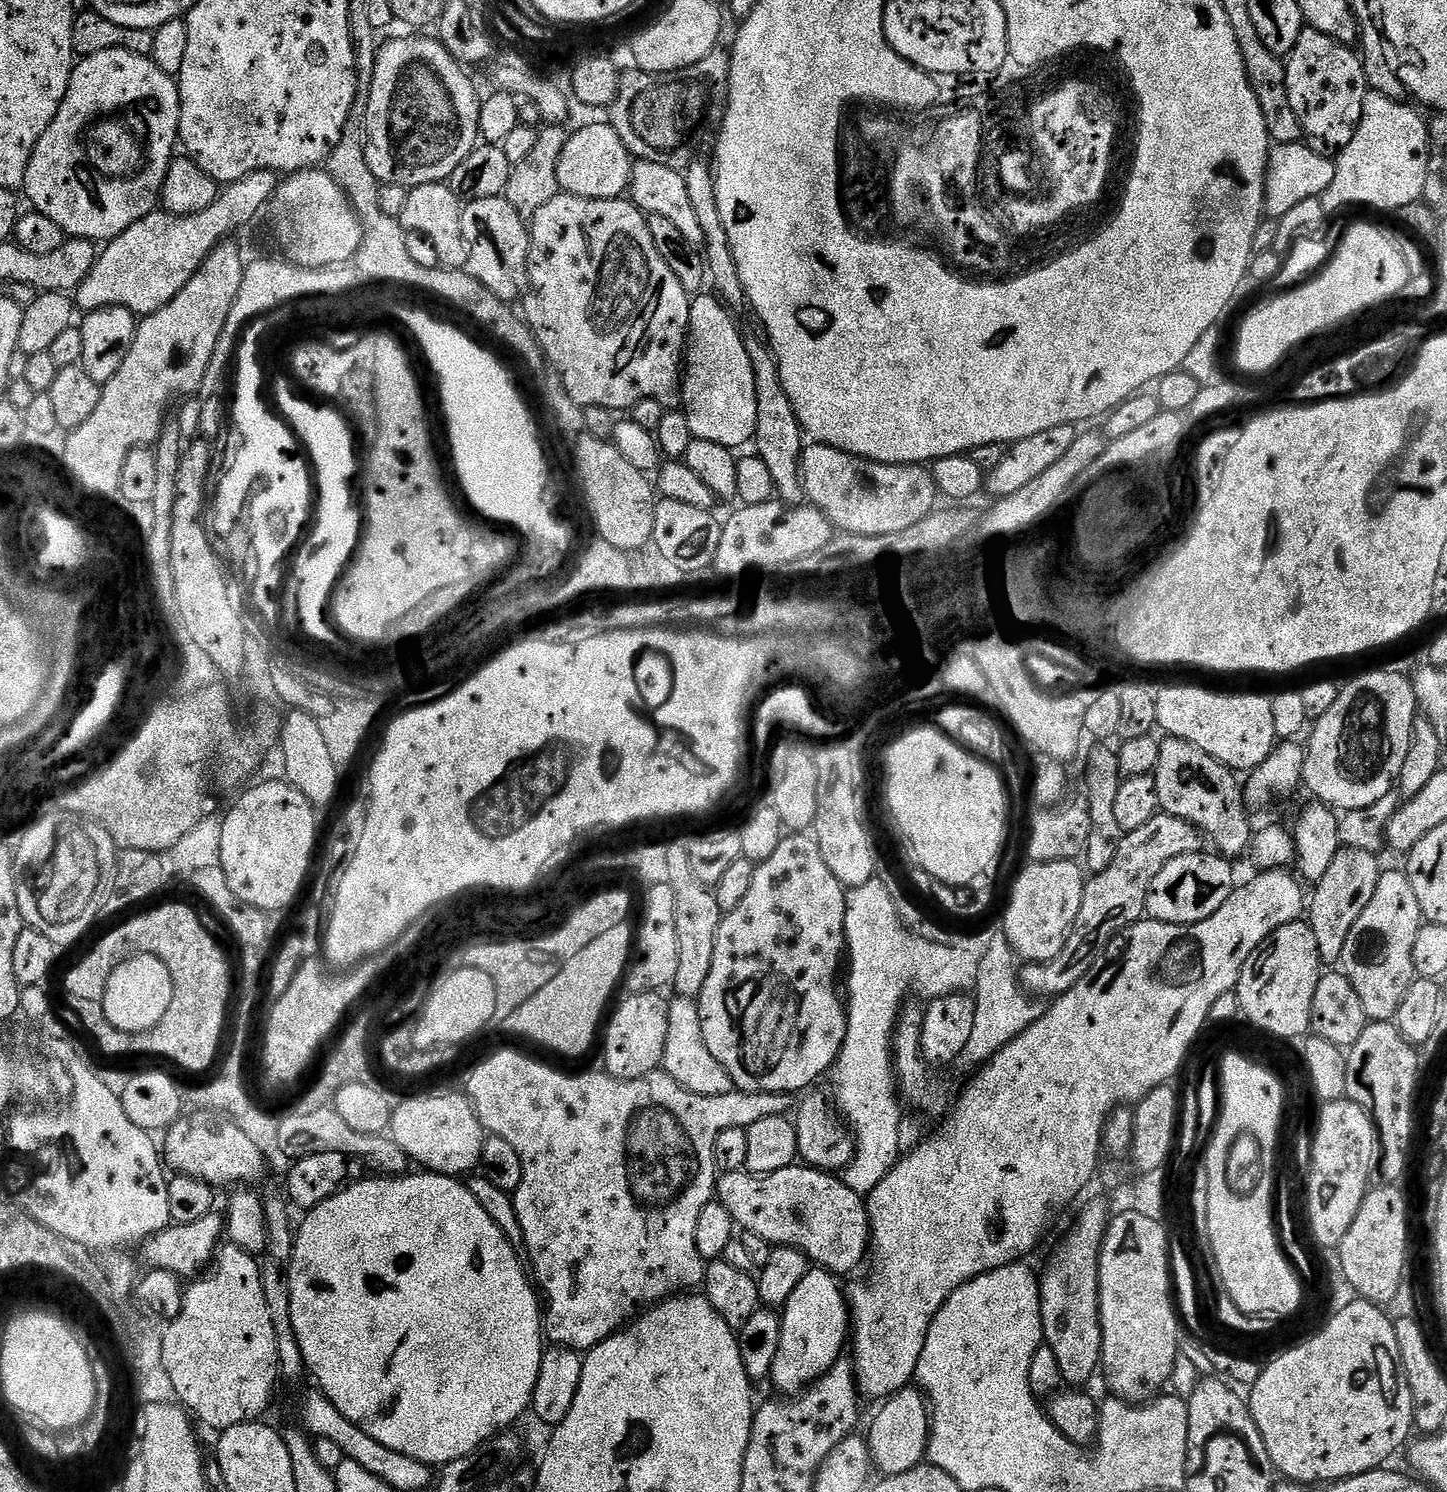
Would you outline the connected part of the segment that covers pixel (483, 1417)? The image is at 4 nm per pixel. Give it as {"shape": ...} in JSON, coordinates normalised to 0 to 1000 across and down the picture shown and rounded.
{"shape":[[[290,784],[288,786],[288,788],[280,787],[267,790],[257,790],[260,791],[252,790],[247,792],[247,794],[243,794],[242,796],[238,796],[234,800],[231,800],[219,810],[212,810],[211,815],[213,816],[208,820],[207,818],[206,822],[204,824],[205,837],[200,849],[200,883],[203,886],[203,894],[206,897],[206,902],[209,905],[209,910],[210,911],[212,922],[214,923],[216,922],[218,924],[218,930],[223,933],[227,939],[232,943],[234,948],[242,950],[242,953],[245,953],[245,956],[247,956],[253,961],[256,961],[256,964],[258,964],[258,966],[264,966],[264,969],[267,969],[275,975],[281,975],[281,977],[289,977],[289,980],[296,983],[302,983],[301,981],[309,983],[313,981],[317,977],[327,975],[330,972],[335,970],[340,963],[346,962],[349,958],[353,958],[351,956],[361,946],[364,947],[366,946],[368,935],[369,934],[369,929],[372,926],[372,918],[375,916],[375,910],[377,905],[377,896],[375,889],[375,874],[372,871],[371,864],[369,863],[366,853],[364,850],[364,853],[362,853],[362,850],[359,848],[360,842],[355,838],[350,830],[350,827],[341,820],[341,818],[330,807],[330,803],[328,803],[328,801],[326,800],[323,793],[319,792],[314,788],[305,788],[303,786]]]}

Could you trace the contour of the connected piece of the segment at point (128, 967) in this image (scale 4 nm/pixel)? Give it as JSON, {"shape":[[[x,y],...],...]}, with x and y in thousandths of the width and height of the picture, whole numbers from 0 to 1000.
{"shape":[[[91,639],[84,643],[76,653],[76,658],[72,662],[72,679],[82,690],[85,692],[103,692],[117,677],[119,656],[117,650],[109,641]]]}

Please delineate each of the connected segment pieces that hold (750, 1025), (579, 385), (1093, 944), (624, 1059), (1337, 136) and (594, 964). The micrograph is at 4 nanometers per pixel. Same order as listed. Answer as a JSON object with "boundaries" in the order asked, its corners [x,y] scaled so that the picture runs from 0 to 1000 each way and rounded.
{"boundaries":[[[[545,559],[532,575],[522,580],[521,592],[513,605],[498,613],[493,645],[482,675],[488,704],[496,709],[511,731],[555,733],[577,714],[586,690],[585,673],[581,663],[578,663],[578,656],[582,654],[581,645],[585,643],[585,601],[583,593],[574,586],[565,564],[558,559]]],[[[386,130],[366,145],[366,160],[368,164],[365,168],[365,194],[361,199],[362,204],[361,214],[364,215],[370,230],[373,231],[375,241],[379,241],[387,251],[386,257],[397,268],[399,273],[415,273],[421,275],[426,273],[436,274],[444,267],[452,267],[460,275],[464,275],[471,268],[471,239],[474,235],[474,226],[477,216],[477,196],[466,186],[466,181],[460,178],[457,170],[452,166],[452,160],[449,160],[448,145],[443,142],[436,133],[414,134]]],[[[800,546],[798,548],[795,548],[795,551],[792,551],[792,554],[786,554],[786,556],[777,558],[775,564],[773,567],[773,572],[770,572],[770,578],[767,578],[767,580],[764,580],[764,583],[757,585],[750,592],[748,607],[745,607],[745,615],[742,615],[734,637],[727,643],[724,644],[723,647],[706,648],[704,649],[705,662],[713,669],[722,669],[721,668],[729,669],[742,662],[748,655],[748,653],[751,653],[751,650],[753,650],[753,647],[762,638],[764,634],[773,625],[777,625],[781,620],[786,619],[791,613],[793,607],[793,597],[798,588],[800,588],[800,586],[803,586],[803,580],[806,580],[806,578],[811,578],[811,575],[814,575],[817,572],[830,570],[830,568],[831,558],[825,553],[820,552],[817,548],[811,547]]],[[[441,665],[432,668],[432,670],[426,674],[426,679],[423,682],[422,680],[419,682],[419,688],[416,692],[416,697],[417,694],[416,716],[428,724],[437,724],[454,718],[458,714],[462,671],[458,670],[456,665]]],[[[902,17],[894,34],[889,38],[887,52],[891,72],[900,84],[904,99],[914,105],[925,105],[927,100],[933,98],[933,92],[936,92],[936,87],[941,82],[941,71],[947,60],[943,41],[934,34],[932,30]]],[[[432,618],[424,621],[424,623],[416,626],[413,631],[408,631],[402,639],[397,639],[397,642],[394,642],[394,645],[391,645],[391,647],[383,653],[381,658],[377,658],[377,661],[375,661],[375,664],[366,669],[366,672],[361,672],[361,674],[358,674],[358,677],[355,677],[355,680],[347,685],[347,689],[354,694],[360,694],[368,700],[374,700],[387,708],[402,707],[408,701],[409,696],[411,694],[413,696],[418,680],[417,675],[426,659],[432,656],[438,638],[438,622],[435,620]]]]}

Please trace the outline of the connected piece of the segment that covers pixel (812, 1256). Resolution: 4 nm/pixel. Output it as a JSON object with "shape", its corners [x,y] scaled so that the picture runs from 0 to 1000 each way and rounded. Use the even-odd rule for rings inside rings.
{"shape":[[[560,782],[541,783],[535,787],[521,788],[519,786],[501,786],[496,790],[494,801],[507,818],[513,825],[529,830],[534,835],[549,836],[555,839],[562,848],[566,849],[578,857],[588,856],[594,847],[598,847],[601,839],[603,824],[600,822],[600,808],[598,802],[594,802],[583,794],[580,788]]]}

